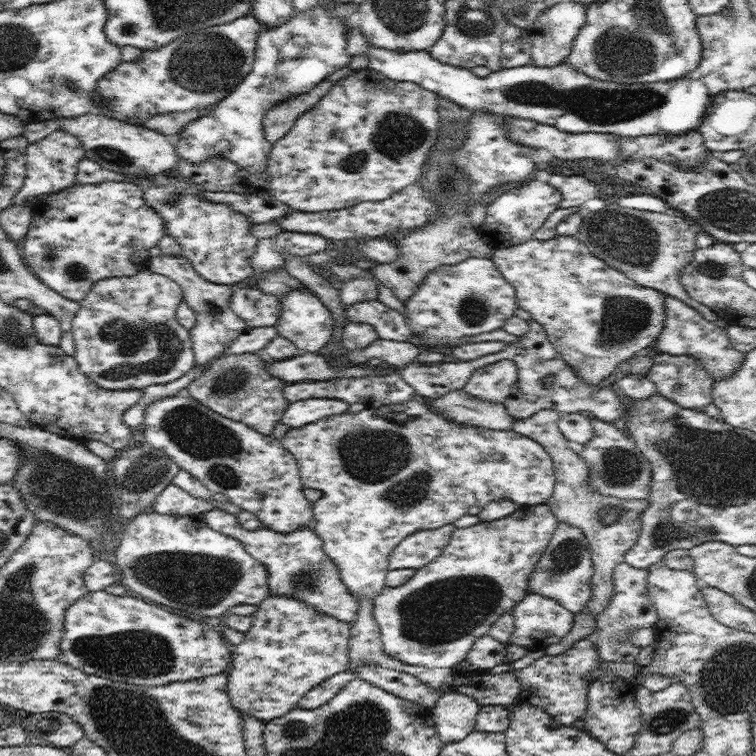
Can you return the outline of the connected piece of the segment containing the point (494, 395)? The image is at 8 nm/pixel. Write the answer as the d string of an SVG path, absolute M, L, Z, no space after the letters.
M502 359L477 368L462 389L482 400L503 403L506 397L511 396L511 386L517 378L516 363L510 359Z

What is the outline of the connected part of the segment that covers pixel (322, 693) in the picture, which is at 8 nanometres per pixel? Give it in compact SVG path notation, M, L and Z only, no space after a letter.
M344 671L330 676L324 682L315 686L310 692L307 692L300 700L297 706L312 710L318 708L327 702L330 702L341 688L344 688L351 680L358 678L354 671Z

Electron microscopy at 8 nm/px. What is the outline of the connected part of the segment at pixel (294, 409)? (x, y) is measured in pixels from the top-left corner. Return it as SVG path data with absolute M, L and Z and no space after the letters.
M310 397L289 403L281 422L287 424L289 428L302 428L329 416L344 414L348 407L349 404L343 400Z

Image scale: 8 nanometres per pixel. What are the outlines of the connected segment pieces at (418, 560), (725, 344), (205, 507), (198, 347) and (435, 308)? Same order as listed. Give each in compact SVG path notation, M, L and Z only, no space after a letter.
M446 524L435 530L418 530L409 534L389 557L389 570L402 568L422 568L442 555L455 532L454 524Z
M665 295L665 325L653 346L661 353L693 356L713 380L728 378L741 368L745 359L745 354L733 347L726 328L704 319L698 310L670 295Z
M170 484L163 492L154 500L148 510L158 512L158 514L170 514L176 516L200 516L210 510L215 510L212 504L198 500L194 496L190 496L188 492L184 492L182 488Z
M159 255L149 258L149 268L152 272L169 276L183 290L183 301L196 313L196 324L189 330L191 334L192 352L195 356L195 367L201 369L207 362L212 362L227 354L227 348L248 329L231 308L230 299L234 287L226 284L214 284L204 280L196 272L190 260L180 255Z
M472 256L458 264L444 265L430 271L420 288L407 300L405 308L405 318L413 340L431 349L434 346L452 348L460 345L464 338L503 328L504 323L515 315L519 306L514 288L504 280L497 264L491 258Z

